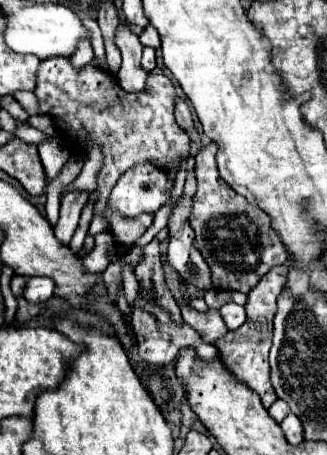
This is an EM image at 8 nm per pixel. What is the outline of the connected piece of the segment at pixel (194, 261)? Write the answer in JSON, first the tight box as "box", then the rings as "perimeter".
{"box":[169,197,211,289],"perimeter":[[[177,197],[173,205],[173,213],[169,217],[169,263],[177,269],[185,283],[193,283],[199,289],[211,289],[211,273],[205,259],[193,247],[193,229],[189,225],[193,199],[191,197]]]}

